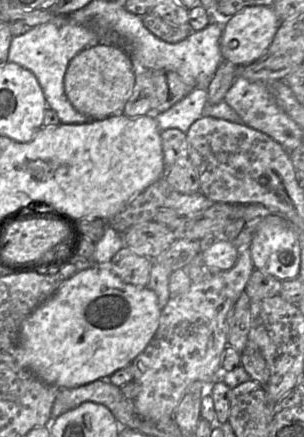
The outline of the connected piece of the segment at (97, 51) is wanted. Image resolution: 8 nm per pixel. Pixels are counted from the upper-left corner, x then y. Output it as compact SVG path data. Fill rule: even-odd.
M100 42L79 52L69 63L64 77L65 94L74 108L92 119L123 114L135 84L132 57L123 47Z

